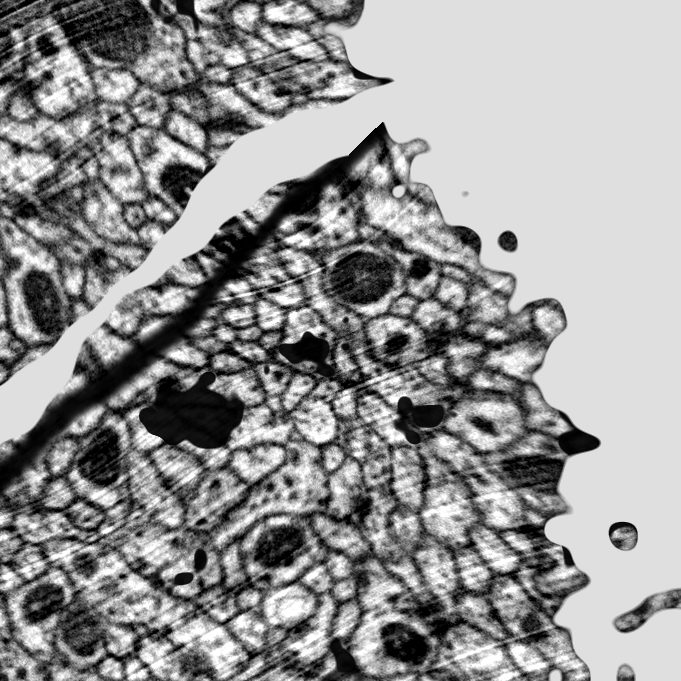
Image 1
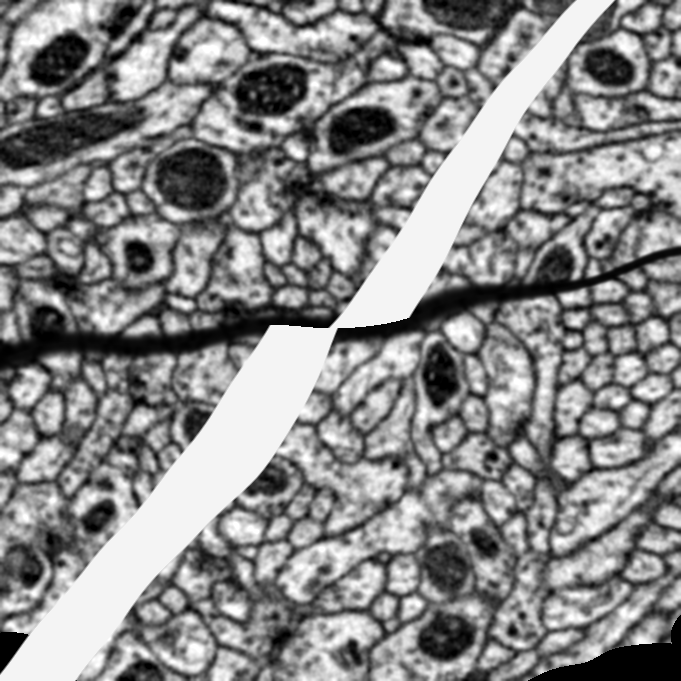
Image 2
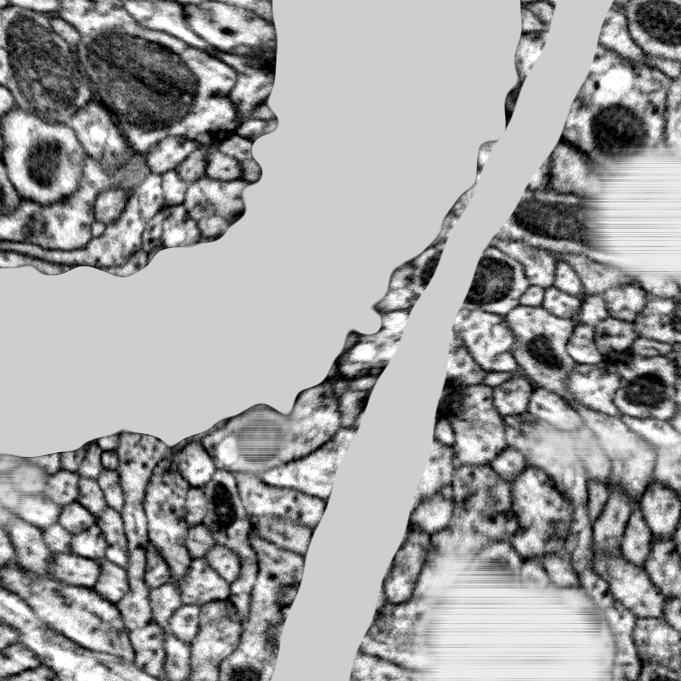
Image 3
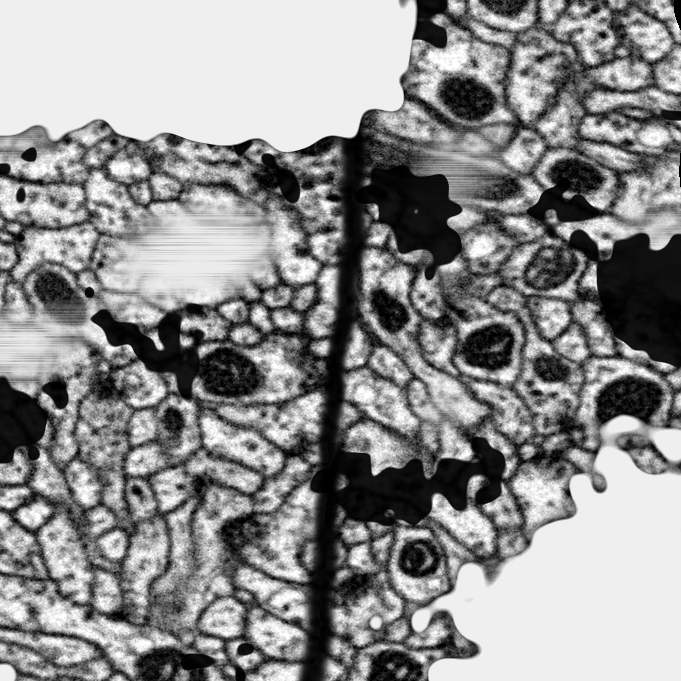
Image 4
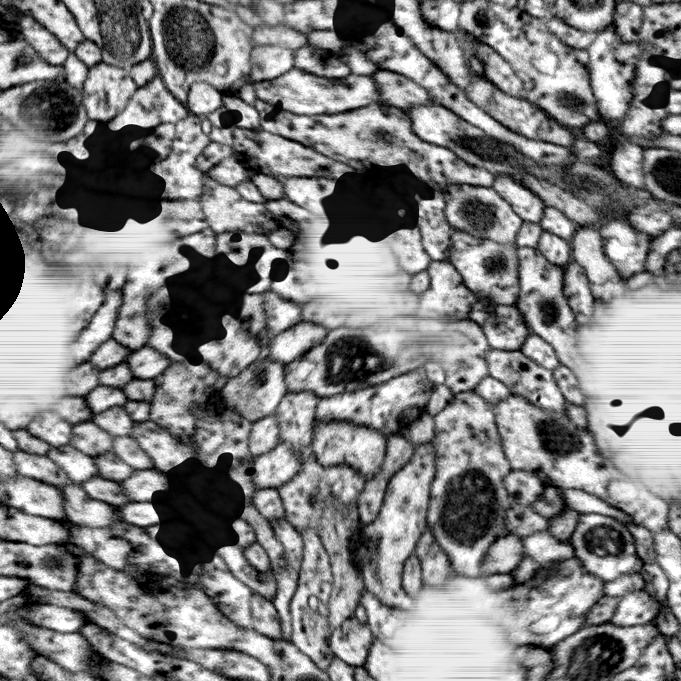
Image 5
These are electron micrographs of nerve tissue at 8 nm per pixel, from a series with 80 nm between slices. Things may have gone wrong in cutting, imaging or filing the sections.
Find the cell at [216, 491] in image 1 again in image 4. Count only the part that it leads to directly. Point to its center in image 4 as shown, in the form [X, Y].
[276, 488]

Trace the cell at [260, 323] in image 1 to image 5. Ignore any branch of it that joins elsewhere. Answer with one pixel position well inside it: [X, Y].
[403, 234]

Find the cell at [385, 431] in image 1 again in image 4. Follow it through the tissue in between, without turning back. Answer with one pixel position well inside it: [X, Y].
[389, 365]

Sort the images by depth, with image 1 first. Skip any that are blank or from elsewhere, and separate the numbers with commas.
1, 2, 3, 4, 5

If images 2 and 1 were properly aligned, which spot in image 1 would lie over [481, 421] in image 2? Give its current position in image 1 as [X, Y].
[60, 498]

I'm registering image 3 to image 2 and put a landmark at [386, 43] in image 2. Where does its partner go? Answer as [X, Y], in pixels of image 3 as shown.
[232, 146]

